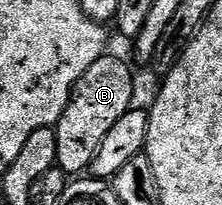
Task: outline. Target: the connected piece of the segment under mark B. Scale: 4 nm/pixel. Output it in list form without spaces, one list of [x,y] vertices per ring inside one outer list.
[[[104,55],[84,71],[84,75],[74,84],[64,115],[60,115],[54,129],[56,135],[56,165],[67,175],[82,175],[89,170],[100,143],[116,127],[121,117],[131,109],[134,101],[134,77],[130,69],[118,57]]]

